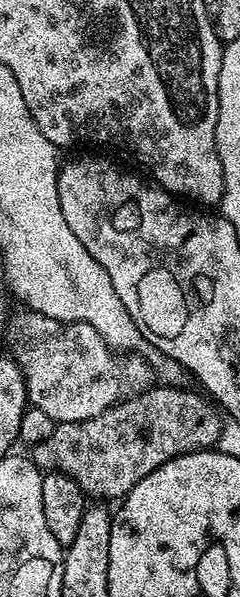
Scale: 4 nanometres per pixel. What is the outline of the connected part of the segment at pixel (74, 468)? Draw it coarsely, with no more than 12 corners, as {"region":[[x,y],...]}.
{"region":[[158,383],[31,448],[87,498],[121,499],[210,451],[223,414]]}

